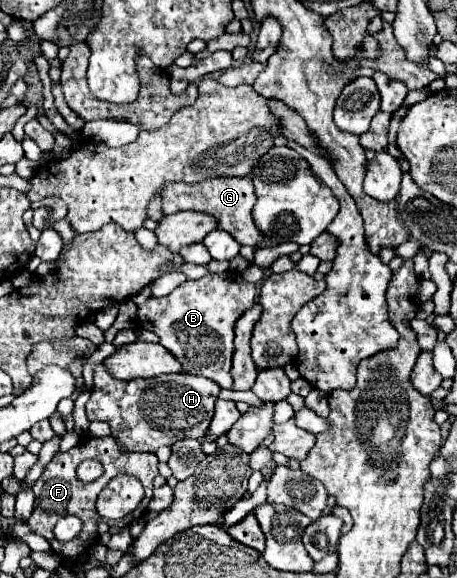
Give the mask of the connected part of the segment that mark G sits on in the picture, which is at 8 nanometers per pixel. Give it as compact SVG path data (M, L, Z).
M213 177L199 183L167 183L163 187L163 215L171 215L177 211L201 211L213 215L217 219L219 229L231 233L235 241L241 245L259 247L263 235L255 231L255 223L251 223L251 207L255 205L255 189L251 185L251 177Z

